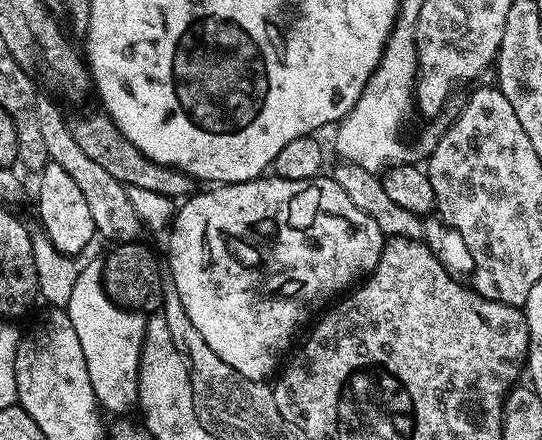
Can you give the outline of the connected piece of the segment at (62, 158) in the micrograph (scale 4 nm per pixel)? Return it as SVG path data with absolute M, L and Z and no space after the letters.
M38 96L35 101L37 110L37 118L39 119L39 131L43 134L43 143L47 143L47 155L50 162L63 167L71 178L75 179L76 184L83 191L83 196L87 199L87 204L91 209L91 218L94 219L94 227L98 234L103 235L109 229L109 233L118 242L138 240L142 235L143 222L141 216L135 211L135 207L129 198L129 189L119 183L119 179L115 179L106 171L104 167L99 167L99 163L95 163L79 147L79 143L75 143L73 131L70 122L65 122L63 114L57 110L58 102L52 96Z

